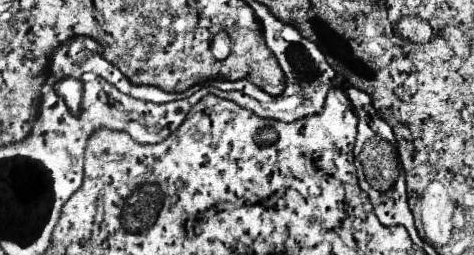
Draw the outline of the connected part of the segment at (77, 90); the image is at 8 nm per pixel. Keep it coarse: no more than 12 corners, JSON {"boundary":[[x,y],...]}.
{"boundary":[[75,78],[55,84],[73,114],[79,114],[83,84]]}

